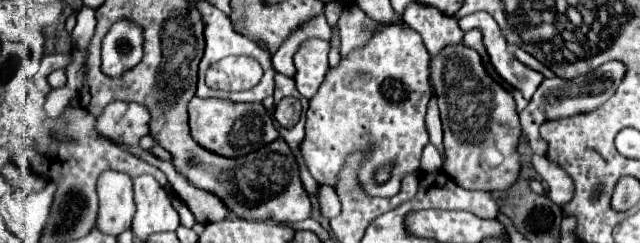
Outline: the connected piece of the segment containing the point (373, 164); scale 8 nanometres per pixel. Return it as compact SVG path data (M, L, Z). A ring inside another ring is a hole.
M408 24L388 26L384 32L376 34L368 46L362 50L350 52L346 60L334 70L328 70L320 92L310 100L308 116L306 116L306 138L304 138L304 158L310 174L318 184L336 184L336 174L344 166L344 158L354 150L372 148L368 160L360 168L360 180L370 196L394 196L400 190L400 180L404 172L418 170L422 148L428 144L428 130L426 130L426 110L430 100L430 53L426 49L420 34L412 30ZM384 166L390 166L390 178L386 182L378 182L376 174Z

